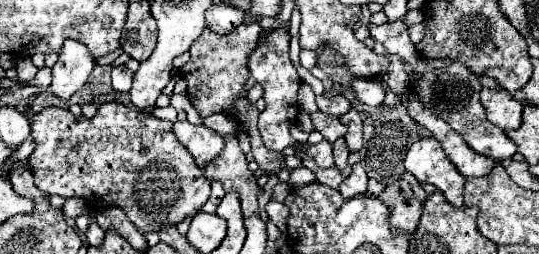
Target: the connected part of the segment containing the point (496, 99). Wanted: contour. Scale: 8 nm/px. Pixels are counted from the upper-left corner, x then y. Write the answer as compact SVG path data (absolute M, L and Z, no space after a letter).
M482 88L480 100L484 102L488 120L500 126L502 130L520 128L522 124L522 104L514 100L508 90L486 90Z

